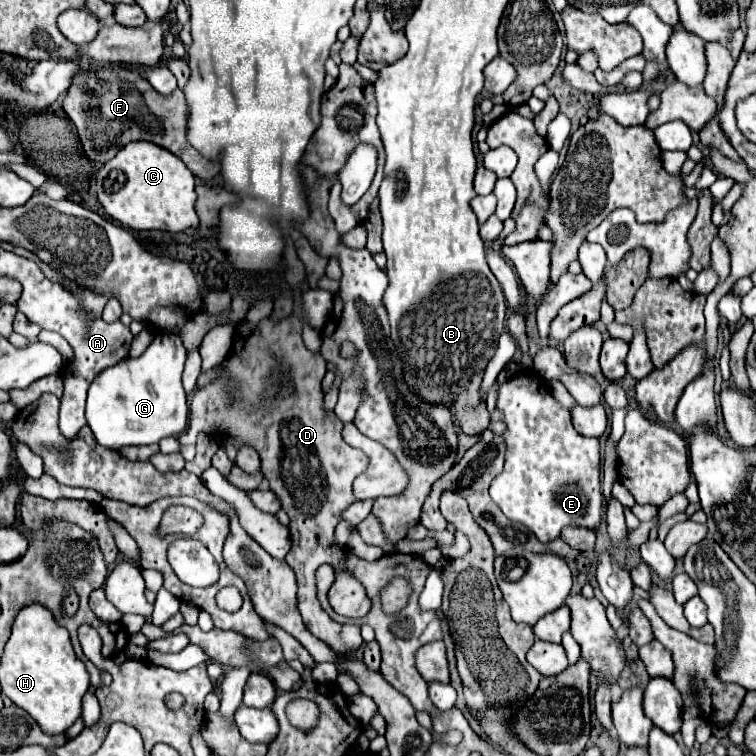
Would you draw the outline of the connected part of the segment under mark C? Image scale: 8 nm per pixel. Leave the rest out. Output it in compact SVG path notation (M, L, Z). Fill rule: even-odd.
M130 142L126 144L112 160L108 160L98 176L96 176L96 196L98 202L104 206L106 214L112 216L116 222L120 222L126 228L132 230L166 230L166 232L184 232L190 226L198 226L198 216L194 210L196 204L196 178L186 168L186 164L168 152L162 146L150 144L150 142ZM114 172L122 172L124 180L110 180Z

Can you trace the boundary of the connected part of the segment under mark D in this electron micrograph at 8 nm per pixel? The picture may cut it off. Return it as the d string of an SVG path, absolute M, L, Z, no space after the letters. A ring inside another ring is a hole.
M288 316L280 322L262 320L258 324L238 324L230 354L220 366L222 374L194 392L190 404L190 426L178 440L181 445L195 445L200 432L210 432L212 424L218 424L228 428L230 434L244 440L260 454L262 474L268 480L270 490L278 494L282 510L290 516L288 530L292 548L286 556L286 564L296 574L298 610L302 620L306 628L336 654L350 656L362 646L360 628L356 624L338 624L320 608L314 592L314 572L325 563L336 570L336 582L328 592L328 602L336 614L362 618L370 612L372 604L362 582L346 568L348 548L334 540L334 528L342 520L342 512L356 502L352 482L368 468L368 458L362 450L354 450L342 440L342 422L322 406L324 394L320 384L326 374L326 360L304 346L300 320ZM278 362L284 362L284 366L288 364L288 370L294 376L294 388L274 402L260 404L258 394L264 388L262 384L266 384L270 370L278 366ZM228 384L236 384L244 396L234 408L228 408L226 400L222 400ZM254 404L258 404L258 408L254 408Z

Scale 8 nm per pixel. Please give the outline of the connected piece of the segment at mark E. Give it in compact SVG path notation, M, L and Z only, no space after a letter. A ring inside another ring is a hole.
M526 372L514 376L510 382L500 386L498 408L504 412L504 422L508 430L506 438L506 464L502 474L498 474L490 484L490 496L498 508L514 522L528 526L540 542L552 542L568 526L580 526L588 530L598 530L602 520L604 496L600 490L600 444L596 438L586 438L578 434L570 422L570 412L548 392L548 384L542 376Z

